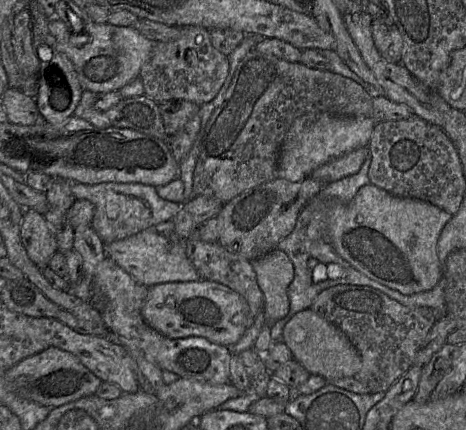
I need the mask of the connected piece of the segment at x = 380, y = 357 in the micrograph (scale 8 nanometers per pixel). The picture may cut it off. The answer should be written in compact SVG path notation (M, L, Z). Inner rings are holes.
M338 284L324 289L310 309L337 326L360 353L361 368L356 374L328 380L328 384L357 394L386 392L414 364L421 343L436 322L431 308L405 306L363 285Z

